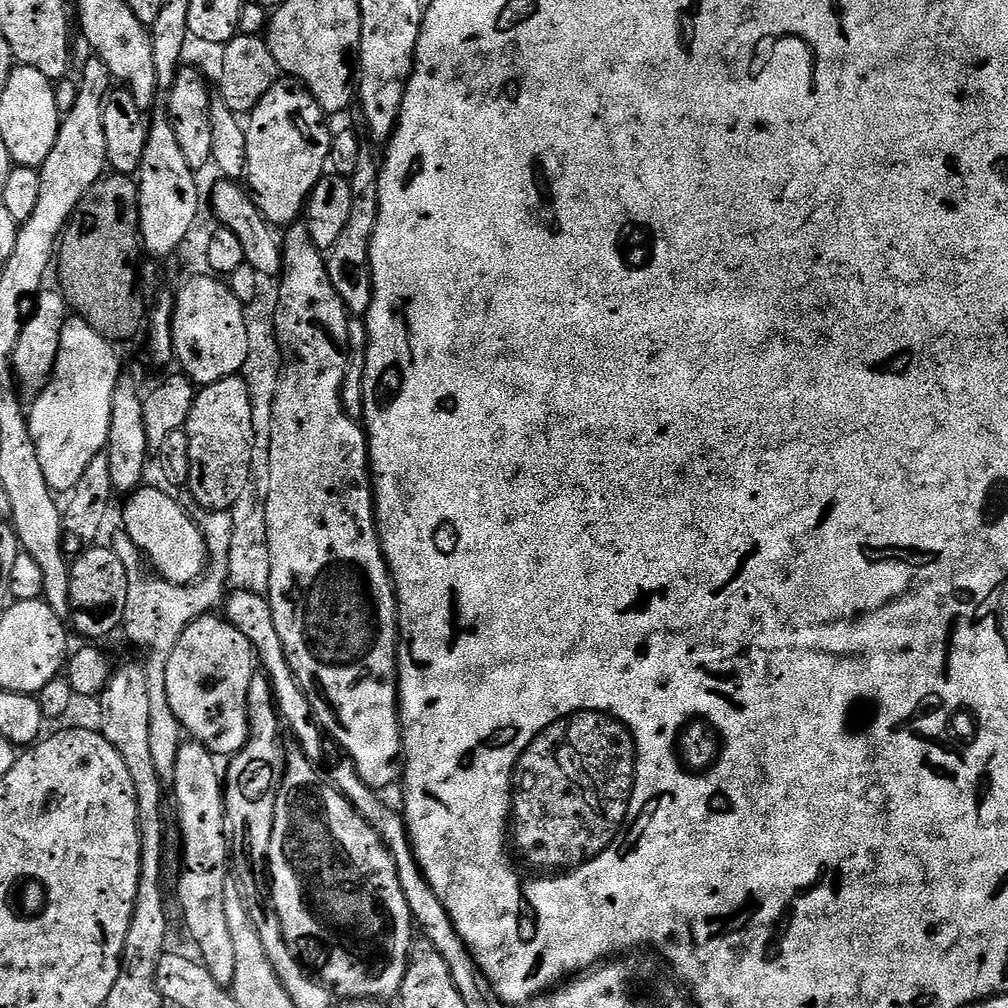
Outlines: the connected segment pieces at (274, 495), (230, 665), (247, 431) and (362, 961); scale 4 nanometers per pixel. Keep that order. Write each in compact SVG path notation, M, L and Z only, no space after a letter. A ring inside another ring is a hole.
M297 222L287 225L285 236L282 236L282 266L280 267L280 293L278 308L274 316L278 346L281 350L283 368L277 397L274 398L273 422L271 423L270 456L270 492L268 504L265 505L265 538L268 541L270 558L270 580L268 601L274 614L274 626L278 626L278 638L282 638L282 646L286 650L286 658L290 662L290 670L298 678L302 690L306 690L306 698L310 698L310 706L314 706L314 714L320 727L329 737L336 739L343 755L354 762L362 782L377 790L385 790L402 776L402 745L404 739L400 733L400 710L398 707L398 673L396 662L400 655L400 611L396 605L396 587L392 585L392 575L380 545L380 535L376 529L376 502L372 495L372 473L368 463L368 437L365 429L357 421L346 414L344 399L340 391L344 385L344 375L348 369L350 347L348 348L348 308L338 298L338 290L334 290L334 282L330 282L328 261L325 253L314 246L314 238L310 238L307 223Z
M216 614L198 617L178 638L166 667L166 695L170 697L170 707L181 729L187 735L189 732L195 743L209 748L217 758L231 758L241 752L248 742L248 695L250 682L257 672L258 657L242 630Z
M240 374L235 376L227 376L222 378L218 382L213 384L205 384L203 387L197 391L196 401L194 406L190 410L190 418L186 425L186 431L188 434L188 441L190 442L190 478L186 485L187 491L192 491L192 496L197 500L199 507L206 511L229 511L234 506L238 498L241 497L242 491L248 490L248 483L251 482L250 472L251 472L251 452L253 448L254 440L254 425L253 419L251 417L251 400L250 391L247 390L247 384Z
M299 747L287 749L284 781L280 784L276 799L274 830L266 857L272 904L282 922L286 942L337 997L345 996L348 1000L399 997L408 961L412 959L414 921L410 906L406 906L406 894L398 882L396 863L366 818L320 771L317 765L308 761Z

